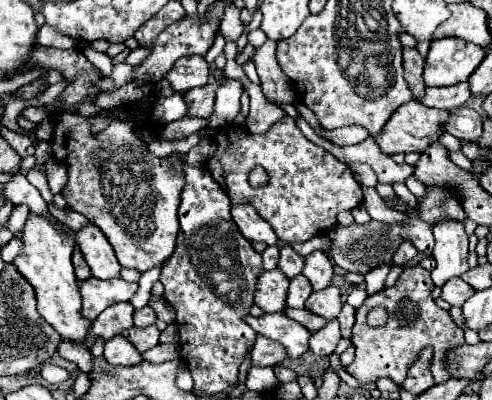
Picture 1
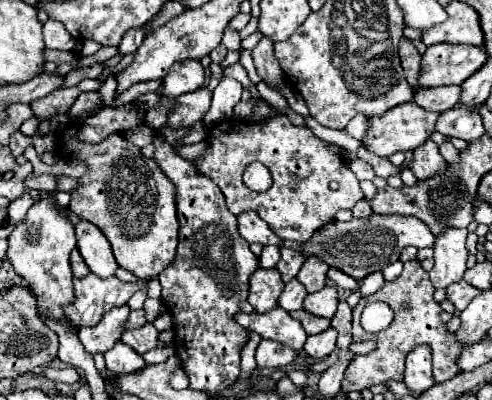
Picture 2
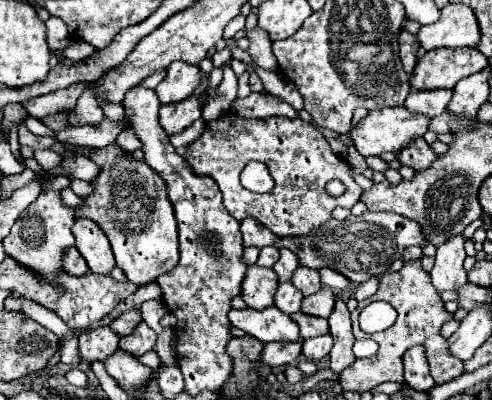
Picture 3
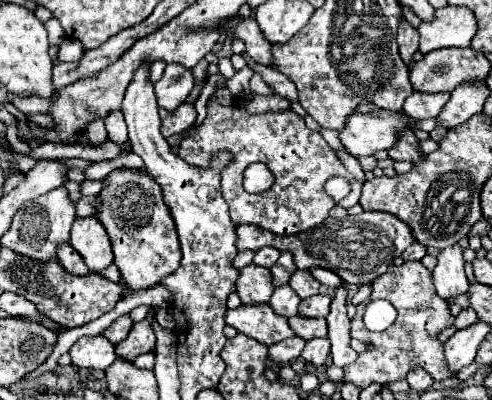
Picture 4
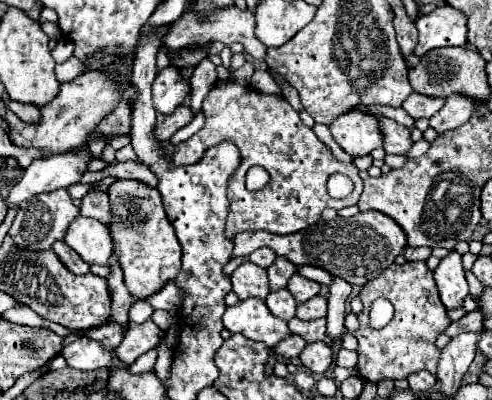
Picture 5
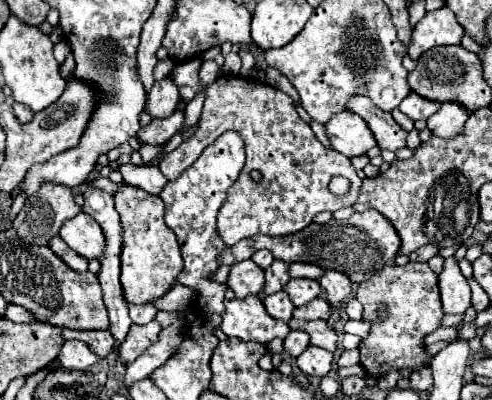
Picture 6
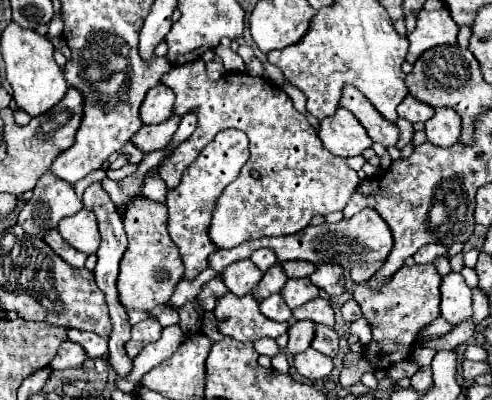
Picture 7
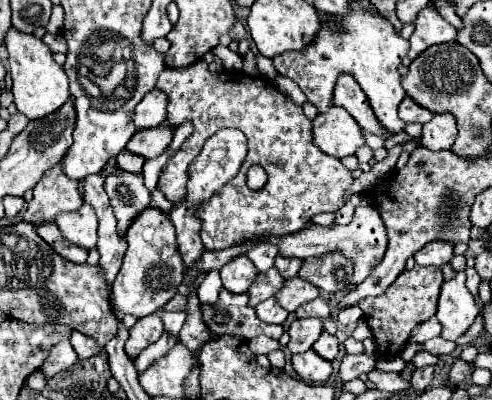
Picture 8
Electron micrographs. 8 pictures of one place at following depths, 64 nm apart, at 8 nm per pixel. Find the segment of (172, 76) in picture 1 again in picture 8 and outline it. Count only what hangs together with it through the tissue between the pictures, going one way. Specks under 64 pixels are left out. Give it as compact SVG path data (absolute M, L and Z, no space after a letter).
M154 88L150 90L142 102L134 110L134 124L138 130L160 126L168 116L168 94Z

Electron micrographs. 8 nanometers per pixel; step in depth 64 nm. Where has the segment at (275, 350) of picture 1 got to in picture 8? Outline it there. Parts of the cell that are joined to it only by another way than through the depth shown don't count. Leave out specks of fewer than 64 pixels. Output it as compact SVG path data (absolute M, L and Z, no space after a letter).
M302 318L302 320L294 320L290 324L290 342L288 342L288 350L292 354L298 354L298 352L304 352L304 350L310 350L312 344L318 340L320 332L324 330L322 326L322 320L316 320L316 318Z

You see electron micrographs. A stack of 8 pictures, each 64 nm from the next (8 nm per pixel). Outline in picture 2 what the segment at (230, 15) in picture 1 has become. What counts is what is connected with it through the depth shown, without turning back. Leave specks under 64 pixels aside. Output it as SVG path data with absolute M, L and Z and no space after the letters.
M230 24L224 28L222 44L224 44L228 50L240 50L240 34L238 34L238 30L230 28Z

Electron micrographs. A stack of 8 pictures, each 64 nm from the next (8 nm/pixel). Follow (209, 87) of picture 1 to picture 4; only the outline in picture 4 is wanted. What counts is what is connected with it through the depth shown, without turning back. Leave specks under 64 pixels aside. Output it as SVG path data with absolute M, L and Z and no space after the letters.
M190 102L180 104L172 112L160 108L160 120L162 120L164 138L170 138L172 134L180 134L180 132L184 132L186 128L190 128L196 122L196 108Z

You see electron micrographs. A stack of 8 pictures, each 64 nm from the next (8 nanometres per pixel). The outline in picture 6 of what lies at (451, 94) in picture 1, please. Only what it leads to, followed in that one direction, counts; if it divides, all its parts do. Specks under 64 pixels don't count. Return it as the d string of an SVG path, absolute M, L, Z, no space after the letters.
M410 92L410 96L398 108L412 120L428 120L432 114L436 114L440 106L440 102L432 102L428 98L418 96L416 92Z

